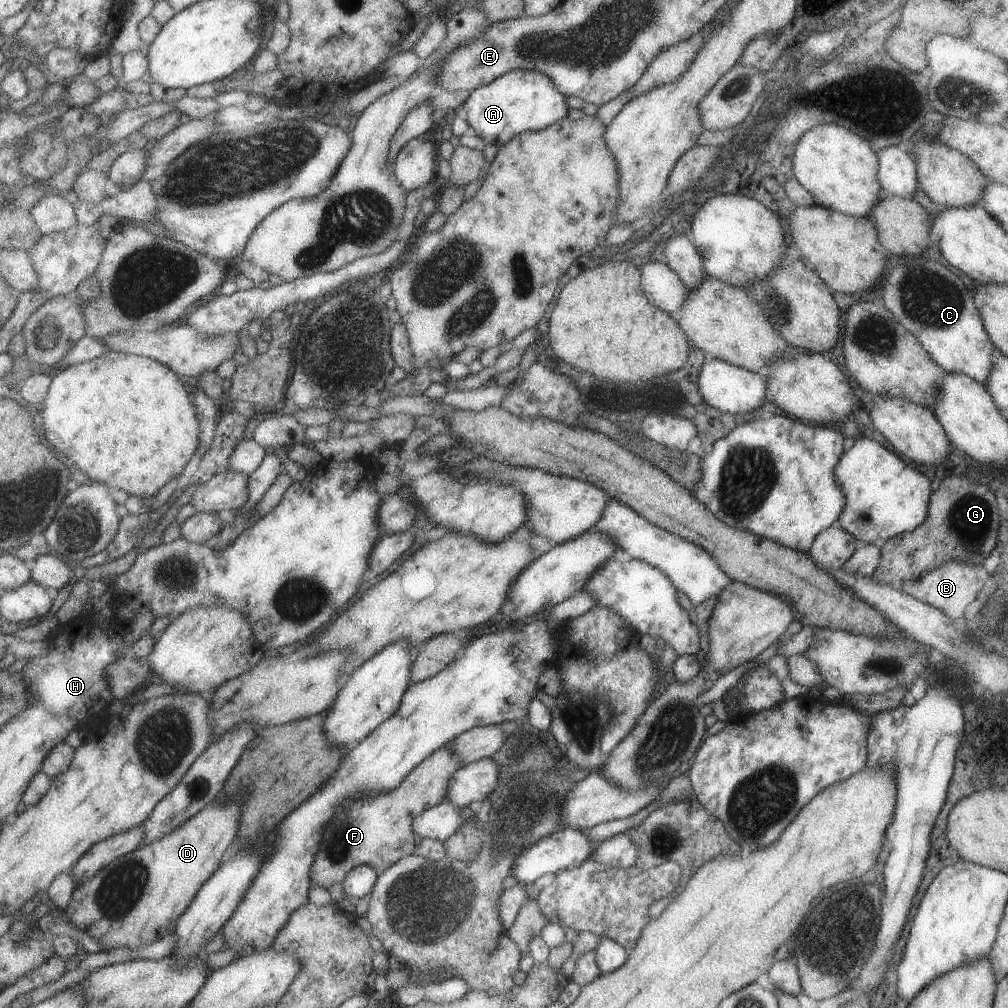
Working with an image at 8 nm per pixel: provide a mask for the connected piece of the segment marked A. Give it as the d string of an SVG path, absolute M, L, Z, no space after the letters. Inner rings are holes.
M519 69L476 88L463 105L467 122L477 135L498 147L525 131L540 131L569 114L568 96L545 74L538 70Z

